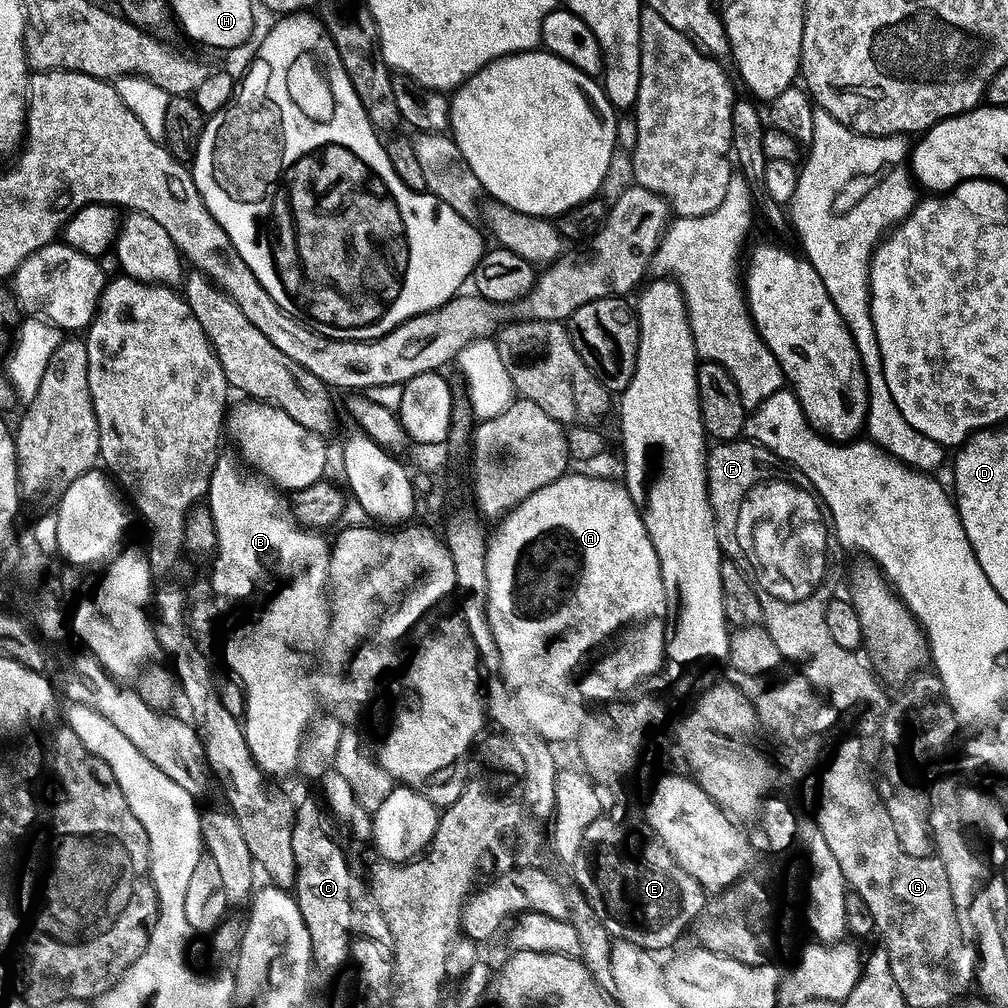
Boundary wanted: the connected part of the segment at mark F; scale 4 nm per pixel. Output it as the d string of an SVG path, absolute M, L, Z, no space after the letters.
M732 438L717 444L720 445L717 448L715 445L708 453L708 501L713 510L720 551L725 557L740 562L746 556L738 540L738 518L743 500L756 484L770 480L787 481L790 465L770 450L747 438Z

